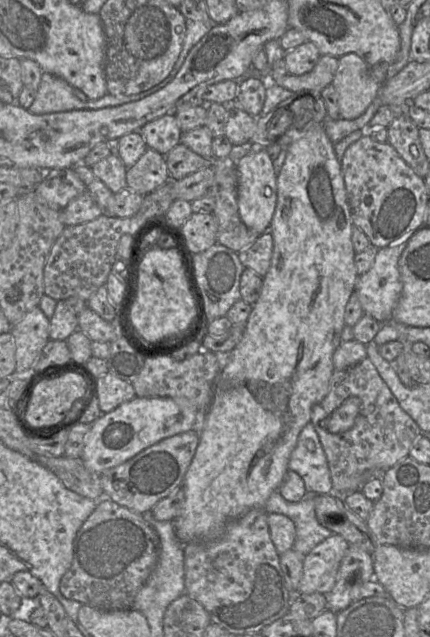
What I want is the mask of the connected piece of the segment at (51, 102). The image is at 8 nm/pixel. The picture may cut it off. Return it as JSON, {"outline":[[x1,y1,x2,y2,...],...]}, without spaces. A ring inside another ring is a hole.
{"outline":[[43,72,41,75,41,81,37,89,35,99,31,104,31,106,28,108,28,110,33,114,47,114,47,113,56,113,56,112,64,112,64,111,72,111,72,110,97,110,97,109,102,109,106,107,118,106,128,102,133,102,133,101,138,101,140,99,143,99,159,91,164,86,166,86,169,82,171,82,173,79,174,77,167,82,167,78,166,78,164,81,154,86,153,88,138,94,129,95,129,96,114,96,107,93,105,96,97,100,88,100,83,102,80,99,78,99,77,96,73,93,73,87,68,82,66,82,64,79,58,76,55,76,47,72]]}

